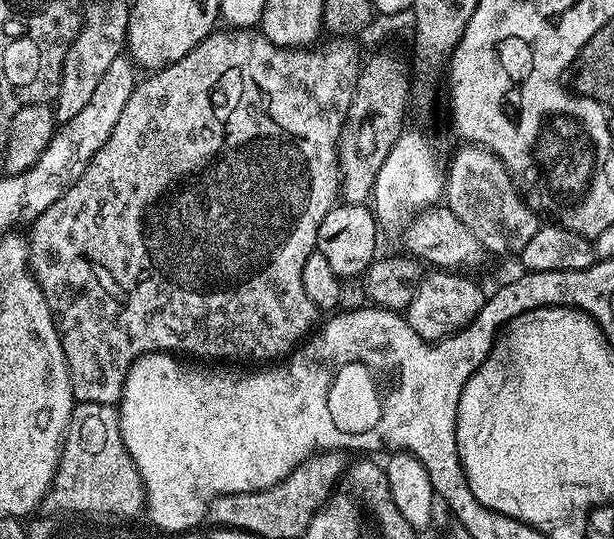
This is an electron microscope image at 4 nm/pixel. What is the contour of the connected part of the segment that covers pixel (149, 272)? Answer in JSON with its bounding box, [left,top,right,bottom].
[27,28,359,406]

